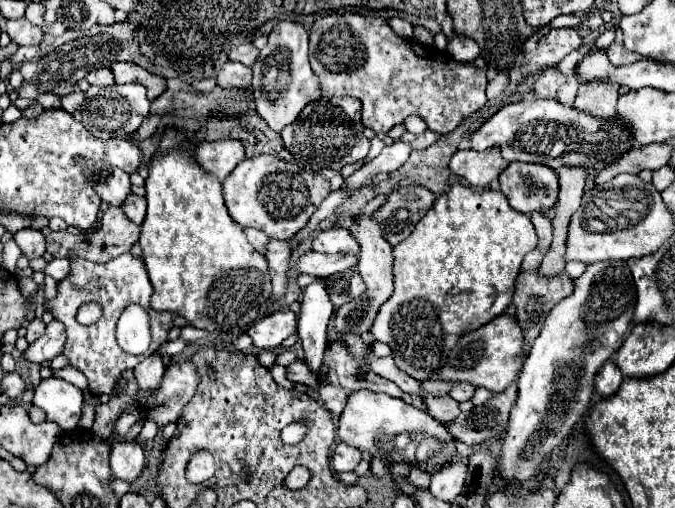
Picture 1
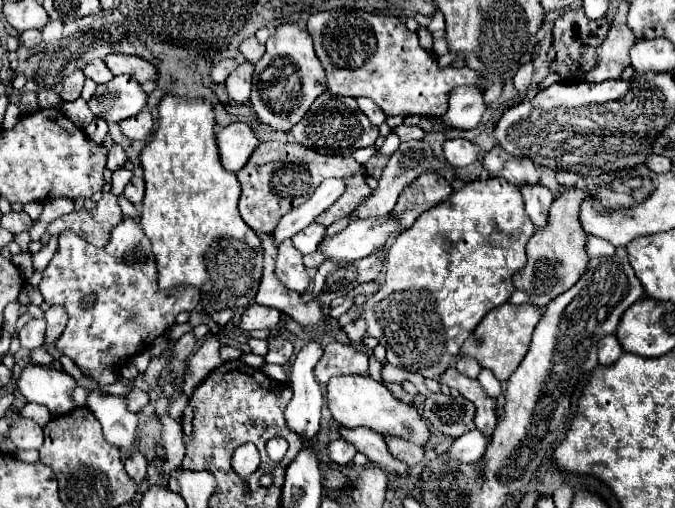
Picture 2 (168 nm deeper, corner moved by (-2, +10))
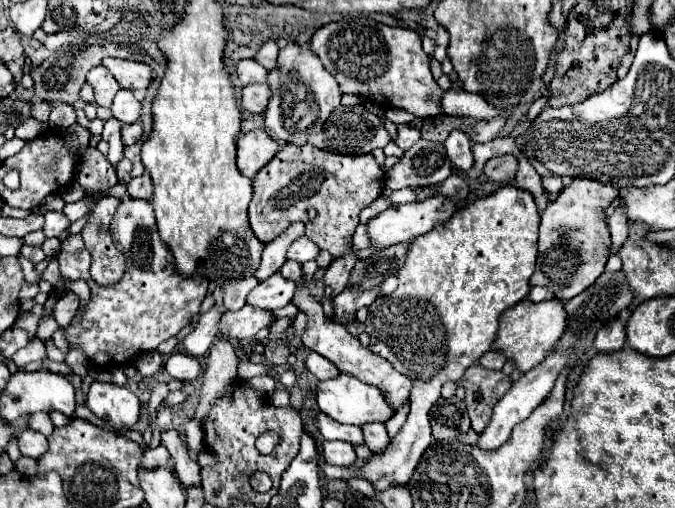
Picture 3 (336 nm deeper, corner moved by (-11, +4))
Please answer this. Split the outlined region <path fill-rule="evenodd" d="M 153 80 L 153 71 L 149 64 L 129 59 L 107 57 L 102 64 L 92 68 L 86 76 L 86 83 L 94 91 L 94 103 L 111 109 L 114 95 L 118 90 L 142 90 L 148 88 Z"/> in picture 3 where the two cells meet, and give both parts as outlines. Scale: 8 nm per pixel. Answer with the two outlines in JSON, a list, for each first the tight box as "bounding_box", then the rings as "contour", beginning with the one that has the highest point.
[{"bounding_box":[102,57,153,90],"contour":[[[107,57],[102,60],[102,64],[114,75],[117,84],[126,90],[148,88],[153,80],[151,66],[143,62]]]},{"bounding_box":[86,64,120,109],"contour":[[[103,64],[96,65],[86,76],[86,83],[90,84],[94,91],[94,103],[103,108],[111,109],[114,95],[120,87],[116,78]]]}]

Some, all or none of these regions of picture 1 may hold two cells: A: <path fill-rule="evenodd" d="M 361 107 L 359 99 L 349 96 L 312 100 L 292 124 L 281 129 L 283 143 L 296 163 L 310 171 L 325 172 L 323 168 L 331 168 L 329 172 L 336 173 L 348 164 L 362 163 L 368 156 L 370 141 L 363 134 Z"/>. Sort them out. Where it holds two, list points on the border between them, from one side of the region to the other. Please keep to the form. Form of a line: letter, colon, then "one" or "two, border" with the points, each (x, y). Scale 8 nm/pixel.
A: one

